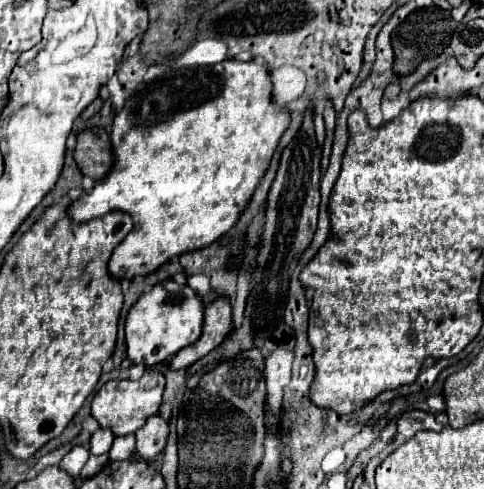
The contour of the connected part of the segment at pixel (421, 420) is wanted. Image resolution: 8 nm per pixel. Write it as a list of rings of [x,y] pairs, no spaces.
[[[411,410],[405,412],[399,420],[397,420],[397,430],[399,434],[403,434],[405,438],[413,438],[417,432],[421,430],[433,430],[433,432],[441,432],[443,426],[435,420],[435,416],[431,412],[421,412],[421,410]]]

